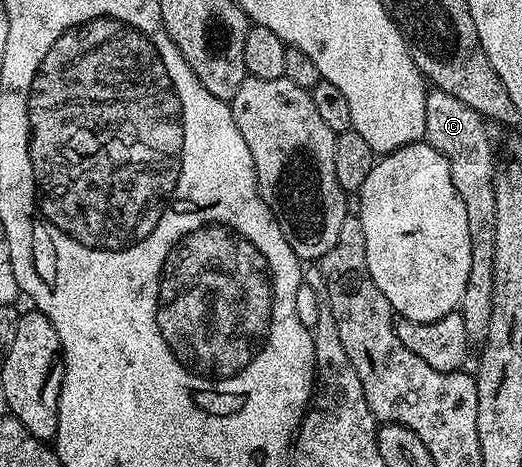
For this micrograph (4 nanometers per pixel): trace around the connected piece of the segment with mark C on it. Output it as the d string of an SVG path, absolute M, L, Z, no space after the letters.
M430 91L425 98L424 139L451 166L451 180L459 198L463 198L463 207L467 210L467 230L471 230L471 274L467 274L467 290L463 290L460 313L467 326L470 341L484 341L487 326L491 318L491 294L495 286L495 190L493 178L493 144L489 141L487 121L480 116L467 102L459 102L446 92Z

